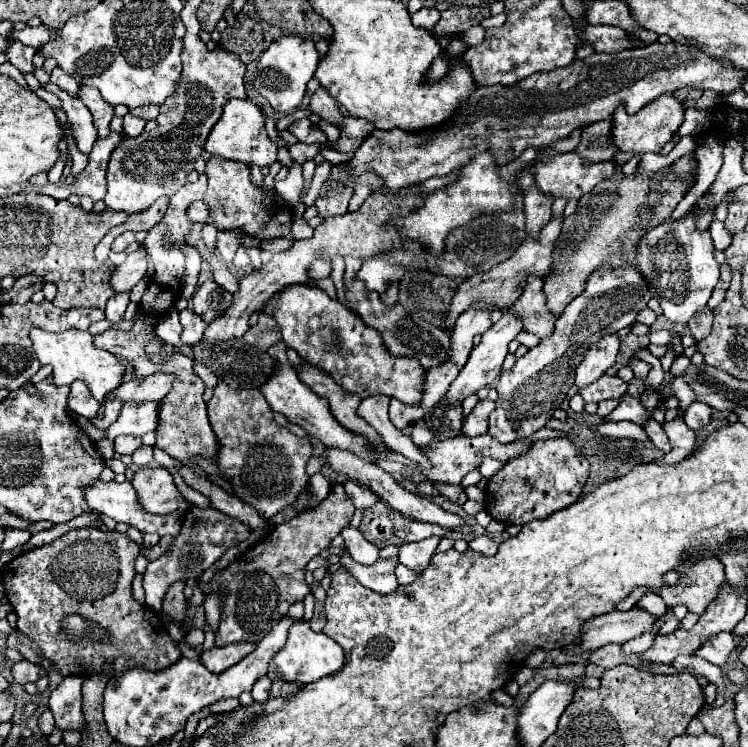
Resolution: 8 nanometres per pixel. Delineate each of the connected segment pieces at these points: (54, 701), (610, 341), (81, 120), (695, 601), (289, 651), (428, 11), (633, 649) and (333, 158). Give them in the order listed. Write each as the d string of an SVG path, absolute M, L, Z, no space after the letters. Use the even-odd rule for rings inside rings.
M64 677L64 681L50 693L48 707L56 719L56 725L66 729L80 729L84 725L82 719L82 679L80 677Z
M608 335L602 341L598 341L598 345L594 345L594 349L590 349L590 353L586 353L584 361L576 369L578 391L592 385L594 381L598 381L614 365L614 361L618 357L618 349L620 349L618 337Z
M46 83L46 85L42 85L42 89L54 93L54 95L60 99L62 109L66 111L68 121L70 121L70 125L72 125L72 133L74 133L74 137L76 137L76 141L78 141L78 149L80 149L82 153L88 154L98 138L98 133L93 124L93 117L89 109L78 97L72 97L72 95L68 95L66 91L58 89L58 85Z
M702 559L680 575L678 585L660 589L660 595L667 607L684 605L690 613L702 615L718 597L718 589L724 581L722 563L718 559Z
M296 621L296 625L290 627L288 641L282 647L282 653L274 655L274 661L270 661L268 677L272 681L286 681L286 683L300 683L308 685L324 675L336 673L344 665L344 651L342 647L330 639L324 633L314 633L306 621Z
M423 7L411 15L411 21L416 27L432 27L440 19L440 12L435 8Z
M665 616L659 617L654 627L650 631L643 633L639 637L631 639L630 641L623 644L622 645L623 653L624 654L642 653L649 649L652 646L655 636L658 634L658 631L662 627L664 622Z
M322 149L320 151L320 154L329 161L331 164L341 164L345 163L346 161L349 161L352 157L352 153L338 153L337 151L334 151L333 149Z

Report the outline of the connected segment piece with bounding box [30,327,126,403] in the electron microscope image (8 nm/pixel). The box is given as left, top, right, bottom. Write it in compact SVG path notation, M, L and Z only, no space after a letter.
M34 327L30 331L30 339L32 339L32 345L34 345L34 351L38 355L40 365L52 365L54 367L52 377L54 377L54 383L58 387L72 385L76 379L82 379L88 385L90 393L102 403L104 395L114 391L122 381L126 365L116 355L112 355L104 349L98 349L94 345L94 337L90 335L90 331L66 329L60 333L52 333L52 331L44 331L44 329Z

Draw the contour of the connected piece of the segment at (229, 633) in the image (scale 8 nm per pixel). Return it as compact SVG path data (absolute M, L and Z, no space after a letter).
M334 483L328 497L294 519L272 527L260 543L250 547L238 561L218 571L208 583L208 591L226 587L226 601L222 607L220 629L216 633L216 647L226 647L230 643L250 641L260 643L274 625L288 613L288 607L296 601L304 601L310 587L304 583L306 565L320 551L330 547L330 541L340 533L342 527L350 523L354 515L352 501L344 495L342 483Z

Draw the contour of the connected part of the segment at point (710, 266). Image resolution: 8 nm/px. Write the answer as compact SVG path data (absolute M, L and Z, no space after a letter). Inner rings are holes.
M690 217L676 221L664 221L654 227L652 233L640 241L638 265L644 277L650 281L652 297L660 299L660 307L666 319L686 325L708 303L714 285L720 277L720 265L714 259L714 245L708 233L698 233Z

